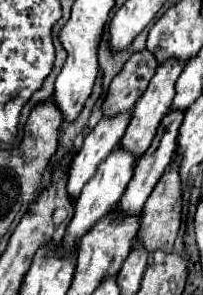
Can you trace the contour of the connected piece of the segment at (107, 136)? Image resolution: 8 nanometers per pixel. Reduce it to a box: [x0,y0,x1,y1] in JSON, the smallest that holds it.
[67,109,131,201]

